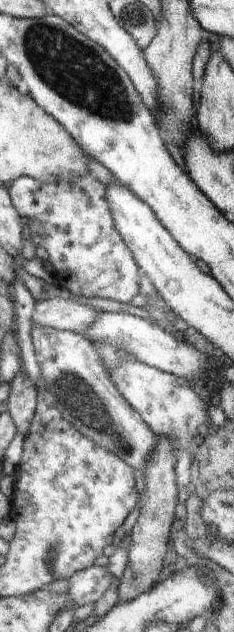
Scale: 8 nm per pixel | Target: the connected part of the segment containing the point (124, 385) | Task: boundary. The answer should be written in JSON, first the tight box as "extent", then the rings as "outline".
{"extent":[108,359,209,487],"outline":[[[126,359],[122,364],[111,367],[108,378],[125,401],[135,410],[150,430],[157,435],[169,435],[176,440],[177,481],[181,487],[189,484],[189,462],[191,462],[191,438],[199,426],[209,422],[209,414],[199,396],[187,386],[185,379],[175,377],[151,365],[135,359]]]}

